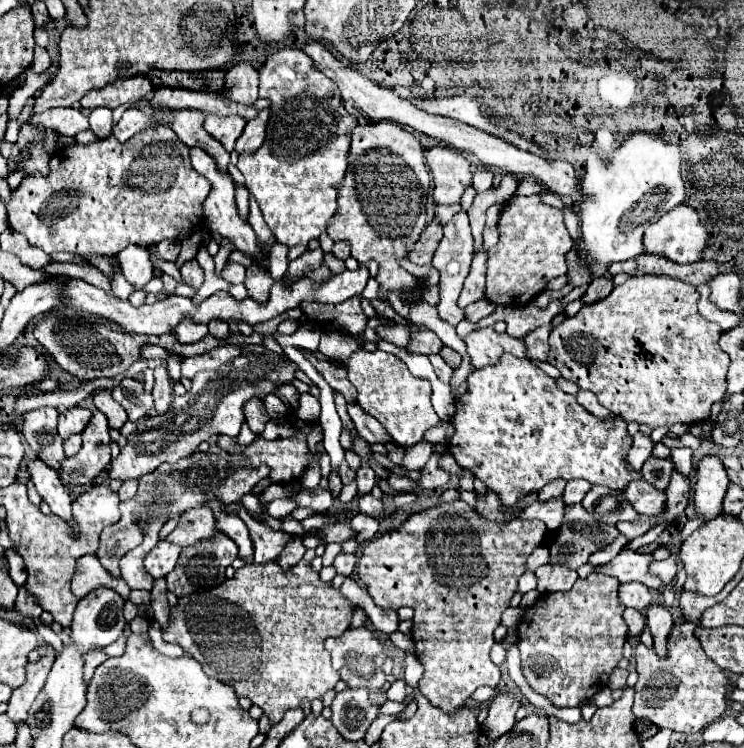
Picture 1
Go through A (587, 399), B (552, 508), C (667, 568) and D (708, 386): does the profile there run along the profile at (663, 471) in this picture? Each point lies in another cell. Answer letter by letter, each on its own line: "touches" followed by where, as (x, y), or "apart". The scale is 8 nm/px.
A: apart
B: apart
C: apart
D: apart

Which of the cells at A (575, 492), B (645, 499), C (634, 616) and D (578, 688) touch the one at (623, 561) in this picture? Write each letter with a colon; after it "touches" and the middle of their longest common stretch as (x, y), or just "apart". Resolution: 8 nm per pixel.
A: apart
B: apart
C: apart
D: touches (609, 575)

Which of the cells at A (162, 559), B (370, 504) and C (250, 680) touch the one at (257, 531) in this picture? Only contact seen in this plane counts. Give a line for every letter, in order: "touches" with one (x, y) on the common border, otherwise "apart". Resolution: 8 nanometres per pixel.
A: apart
B: apart
C: touches (263, 563)

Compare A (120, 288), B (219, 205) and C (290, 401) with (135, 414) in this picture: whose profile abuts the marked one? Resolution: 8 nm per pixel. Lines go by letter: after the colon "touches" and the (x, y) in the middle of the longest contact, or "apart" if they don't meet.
A: apart
B: apart
C: apart

